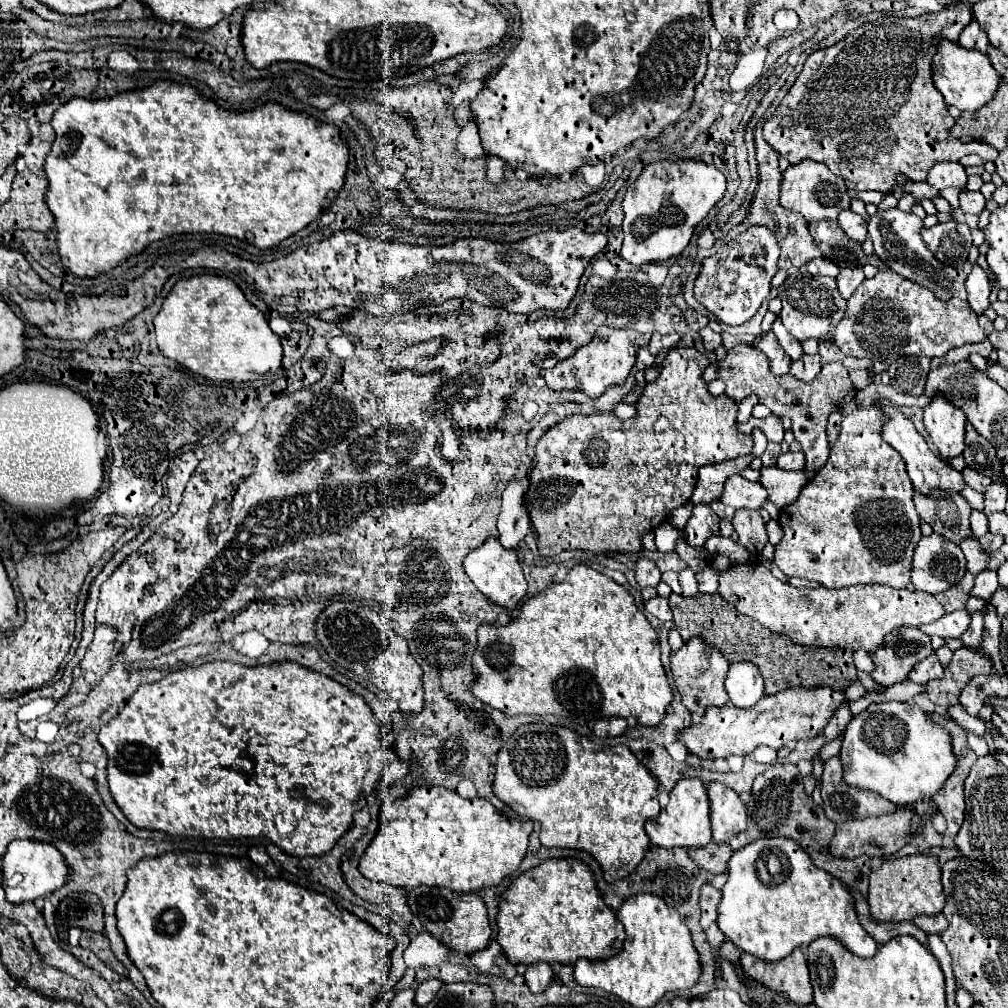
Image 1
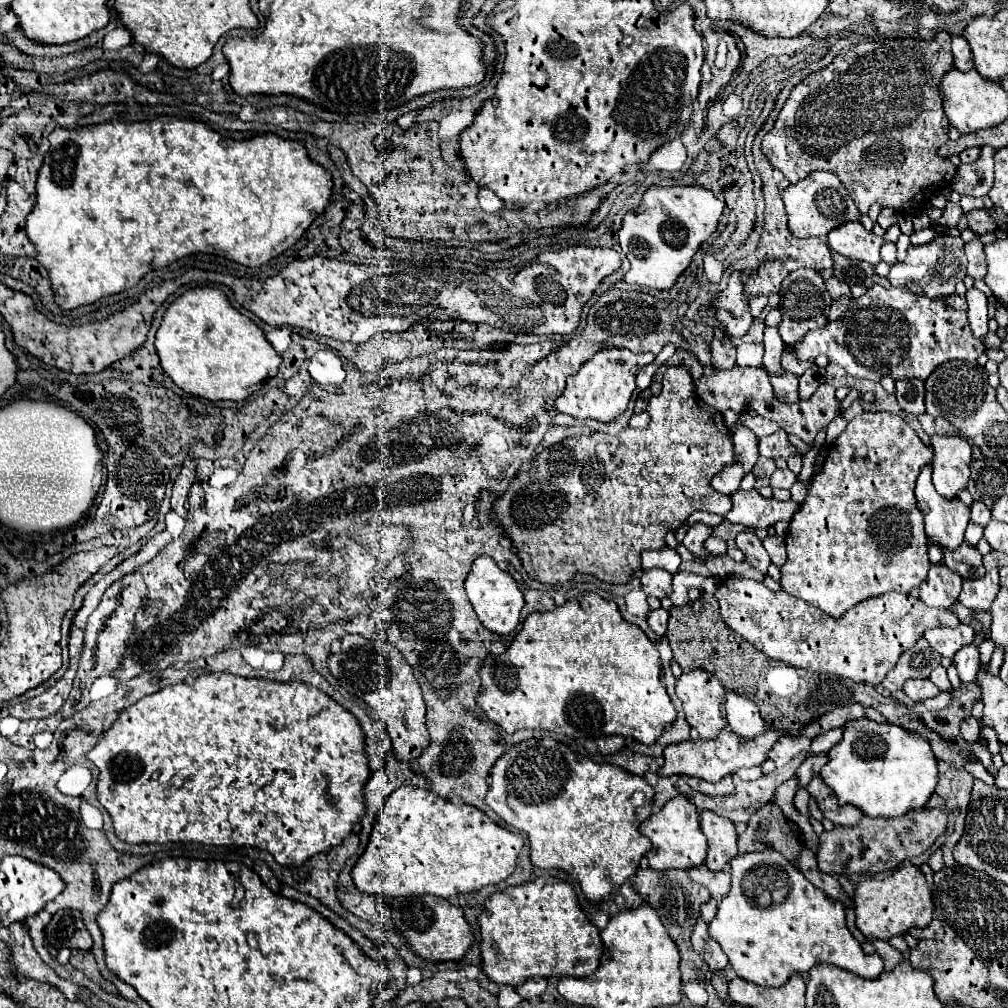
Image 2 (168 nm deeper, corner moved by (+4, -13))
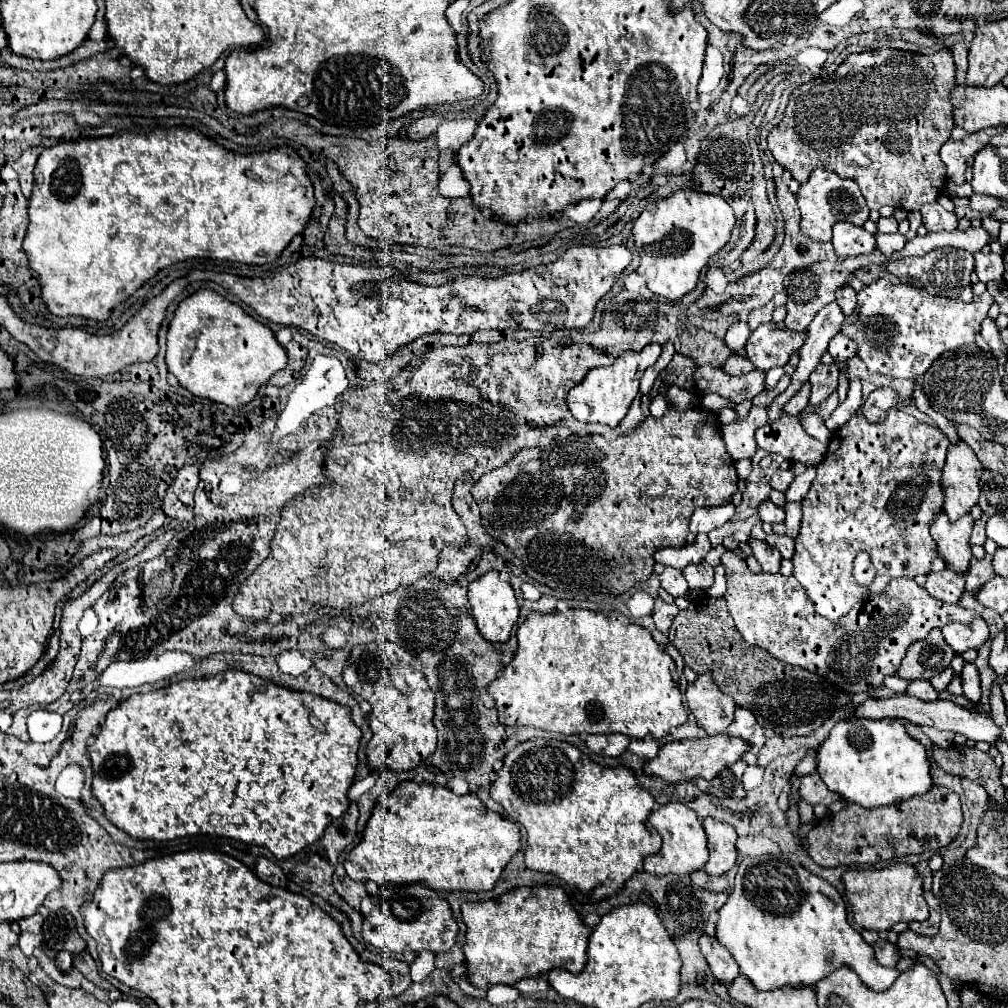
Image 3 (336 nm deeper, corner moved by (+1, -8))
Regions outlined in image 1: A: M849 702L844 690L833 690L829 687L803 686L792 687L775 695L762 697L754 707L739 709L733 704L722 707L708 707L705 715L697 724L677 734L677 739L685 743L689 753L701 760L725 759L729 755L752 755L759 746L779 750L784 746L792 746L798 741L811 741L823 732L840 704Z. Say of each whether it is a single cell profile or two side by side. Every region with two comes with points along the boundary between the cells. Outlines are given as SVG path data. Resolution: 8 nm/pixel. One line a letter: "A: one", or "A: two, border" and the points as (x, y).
A: one

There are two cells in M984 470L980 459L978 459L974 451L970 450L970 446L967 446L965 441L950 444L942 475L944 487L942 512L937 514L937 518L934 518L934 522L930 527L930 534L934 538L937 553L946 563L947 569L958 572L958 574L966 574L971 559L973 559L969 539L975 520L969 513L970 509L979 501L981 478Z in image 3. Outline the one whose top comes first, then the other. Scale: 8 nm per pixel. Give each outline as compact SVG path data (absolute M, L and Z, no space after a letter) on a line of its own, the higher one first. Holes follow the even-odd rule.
M965 441L950 444L943 467L943 513L951 522L957 522L979 501L984 467Z
M942 511L930 527L938 555L946 563L947 569L958 574L966 574L973 559L969 542L973 525L975 520L970 514L963 515L957 522L951 522Z

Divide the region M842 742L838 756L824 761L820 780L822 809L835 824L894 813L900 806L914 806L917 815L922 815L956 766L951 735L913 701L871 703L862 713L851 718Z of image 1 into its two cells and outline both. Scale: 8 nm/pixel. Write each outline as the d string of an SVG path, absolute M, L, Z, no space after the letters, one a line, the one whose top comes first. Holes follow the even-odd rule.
M913 701L871 703L862 713L851 718L843 733L842 742L838 756L843 766L843 779L847 785L873 791L898 807L914 806L917 815L925 813L929 801L935 799L956 766L951 735Z
M839 756L824 761L821 775L822 809L835 824L894 813L898 806L873 791L850 787L843 779Z

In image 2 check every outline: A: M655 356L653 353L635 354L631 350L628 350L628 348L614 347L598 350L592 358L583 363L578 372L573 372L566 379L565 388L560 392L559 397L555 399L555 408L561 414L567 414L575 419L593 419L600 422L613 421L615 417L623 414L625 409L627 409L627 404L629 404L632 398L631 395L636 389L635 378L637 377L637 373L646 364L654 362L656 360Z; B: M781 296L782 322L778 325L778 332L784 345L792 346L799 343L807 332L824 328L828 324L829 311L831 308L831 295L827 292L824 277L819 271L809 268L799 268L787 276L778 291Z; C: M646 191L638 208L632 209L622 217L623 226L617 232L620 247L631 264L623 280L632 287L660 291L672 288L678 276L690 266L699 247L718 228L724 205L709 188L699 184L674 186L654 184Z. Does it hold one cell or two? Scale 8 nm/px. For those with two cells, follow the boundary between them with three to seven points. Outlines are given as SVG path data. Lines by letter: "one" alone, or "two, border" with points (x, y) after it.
A: one
B: one
C: one

